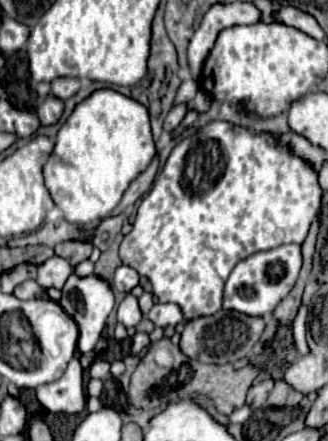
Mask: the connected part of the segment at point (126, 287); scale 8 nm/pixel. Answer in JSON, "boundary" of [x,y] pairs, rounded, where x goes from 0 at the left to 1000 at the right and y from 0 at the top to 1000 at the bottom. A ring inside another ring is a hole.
{"boundary":[[[363,603],[357,617],[351,617],[351,630],[345,630],[345,649],[357,658],[375,658],[375,662],[393,662],[405,649],[424,644],[424,621],[418,612],[405,612],[399,603]]]}

